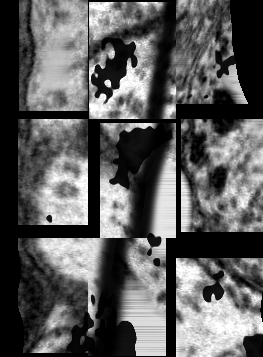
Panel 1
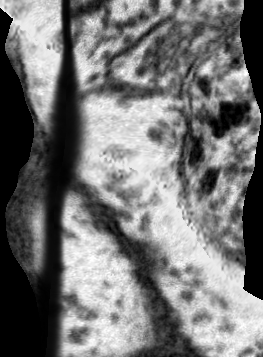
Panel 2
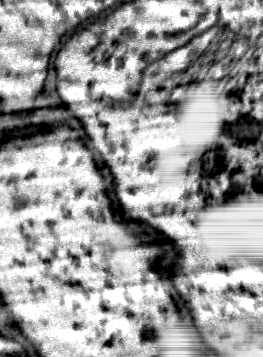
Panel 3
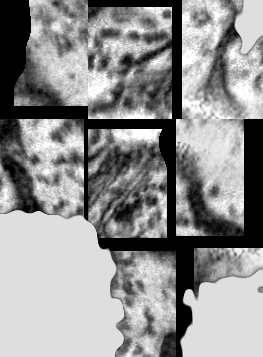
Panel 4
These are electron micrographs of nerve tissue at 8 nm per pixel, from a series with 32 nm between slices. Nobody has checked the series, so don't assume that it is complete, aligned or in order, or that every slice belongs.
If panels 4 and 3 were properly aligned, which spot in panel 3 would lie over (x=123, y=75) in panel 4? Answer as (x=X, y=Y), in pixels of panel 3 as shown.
(x=141, y=74)

